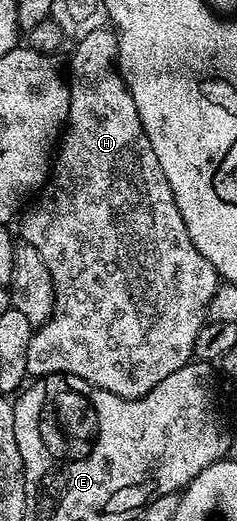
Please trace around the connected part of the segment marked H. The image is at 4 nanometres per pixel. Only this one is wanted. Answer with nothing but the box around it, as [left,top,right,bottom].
[23,27,218,397]

